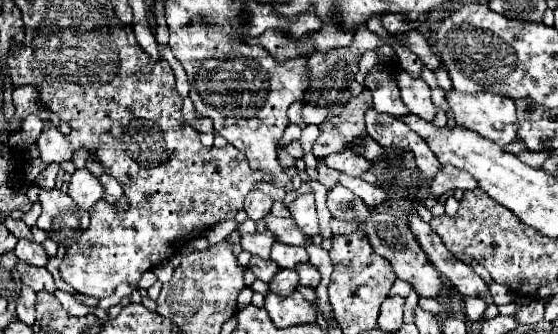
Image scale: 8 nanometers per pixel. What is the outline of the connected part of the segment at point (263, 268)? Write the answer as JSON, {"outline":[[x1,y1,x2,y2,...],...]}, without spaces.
{"outline":[[253,256,251,262,249,262,249,270,263,282,269,282,273,280,273,276,279,272,277,264,273,264,273,260,263,260,259,256]]}

